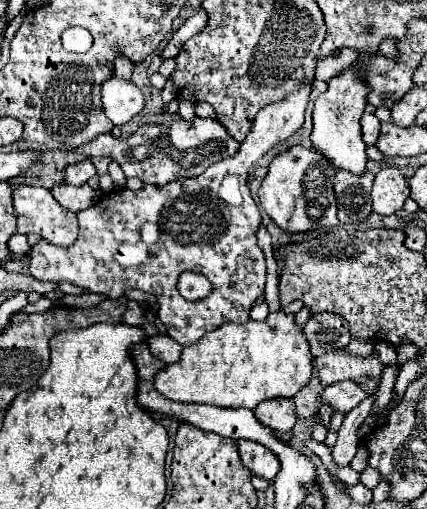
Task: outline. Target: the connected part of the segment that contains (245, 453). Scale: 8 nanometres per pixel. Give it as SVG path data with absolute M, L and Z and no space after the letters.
M240 440L238 442L238 452L240 452L242 464L254 476L260 476L260 478L272 482L274 476L278 474L280 462L266 446L262 446L258 442L250 442L250 440Z

